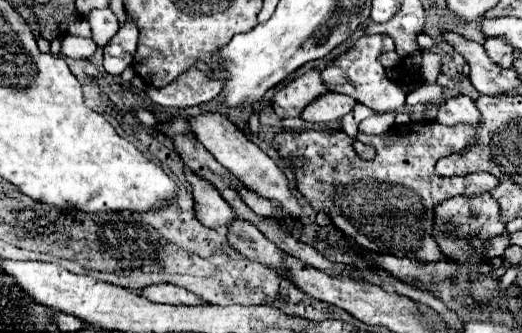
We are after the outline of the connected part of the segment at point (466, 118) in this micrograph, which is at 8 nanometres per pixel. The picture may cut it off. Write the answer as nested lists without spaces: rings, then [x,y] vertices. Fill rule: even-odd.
[[[458,95],[458,97],[446,99],[444,105],[440,105],[436,121],[444,123],[444,125],[468,123],[468,125],[476,127],[476,123],[480,121],[480,111],[476,109],[474,101],[468,95]]]

